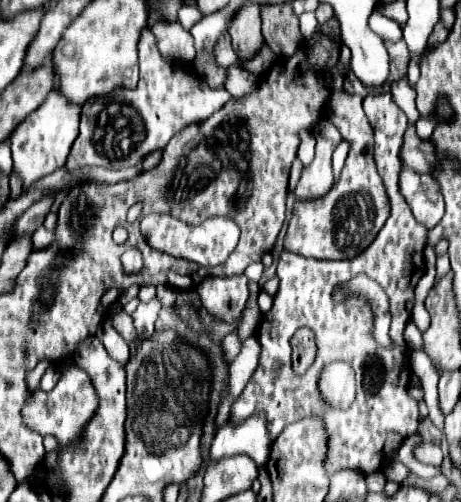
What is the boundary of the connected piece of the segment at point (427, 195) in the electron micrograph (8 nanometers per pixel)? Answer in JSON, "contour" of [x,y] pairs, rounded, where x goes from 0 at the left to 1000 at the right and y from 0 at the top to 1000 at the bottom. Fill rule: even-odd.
{"contour":[[[876,337],[868,349],[868,380],[907,444],[915,444],[924,456],[937,456],[959,436],[963,396],[937,349]]]}

